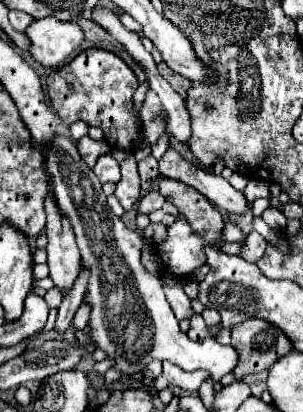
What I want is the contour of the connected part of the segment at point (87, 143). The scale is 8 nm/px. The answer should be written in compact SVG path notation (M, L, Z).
M83 137L83 139L77 143L77 149L79 149L83 161L85 161L89 167L95 167L95 161L99 159L99 155L111 151L111 149L109 149L109 143L105 143L105 139L103 139L103 141L93 141L91 137Z

